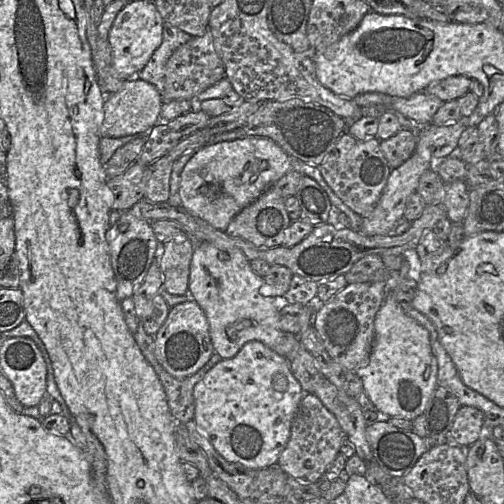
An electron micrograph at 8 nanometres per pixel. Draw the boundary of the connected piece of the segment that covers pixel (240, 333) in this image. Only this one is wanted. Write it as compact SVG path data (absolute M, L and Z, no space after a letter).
M203 241L194 248L189 278L189 290L194 300L200 305L209 322L209 331L214 352L222 359L233 358L245 343L259 340L279 355L287 358L298 337L279 329L279 310L274 305L273 296L267 296L264 278L254 272L250 260L238 248L217 247Z

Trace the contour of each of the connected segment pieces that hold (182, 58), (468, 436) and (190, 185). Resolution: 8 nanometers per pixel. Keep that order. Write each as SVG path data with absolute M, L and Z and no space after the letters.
M207 30L202 36L192 37L172 54L166 65L165 85L161 95L163 101L194 101L197 95L225 77L223 61L215 49L212 34Z
M460 406L452 427L450 436L458 446L470 446L479 440L484 421L483 412L473 406Z
M249 136L207 144L198 148L183 168L178 193L184 208L215 228L225 231L230 221L243 208L255 201L268 187L274 185L291 169L290 156L277 143L266 137Z

